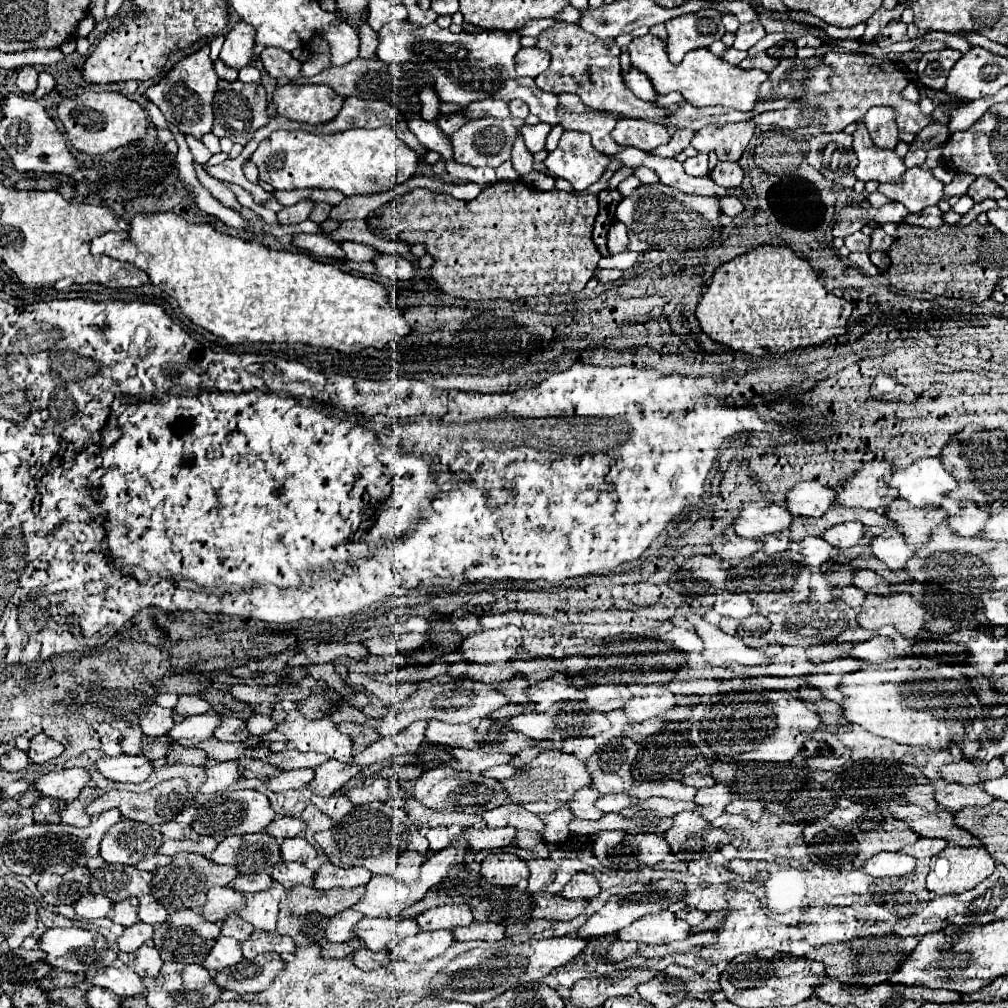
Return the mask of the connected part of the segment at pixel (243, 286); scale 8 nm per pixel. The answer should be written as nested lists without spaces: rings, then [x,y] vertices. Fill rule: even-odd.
[[[166,211],[166,213],[138,213],[130,219],[128,223],[128,237],[126,239],[120,239],[120,241],[114,241],[114,233],[106,233],[106,235],[100,235],[100,237],[94,237],[90,245],[90,253],[92,255],[108,255],[112,259],[120,259],[120,261],[128,261],[128,263],[134,263],[136,267],[140,267],[142,271],[148,273],[150,277],[150,283],[160,287],[162,291],[166,291],[170,297],[174,297],[182,309],[182,313],[194,323],[194,325],[200,325],[204,327],[206,331],[218,335],[218,337],[224,337],[230,345],[238,345],[238,343],[308,343],[308,345],[314,345],[314,347],[326,347],[326,349],[336,349],[336,351],[342,351],[342,353],[356,353],[364,347],[378,347],[382,349],[384,345],[388,343],[396,343],[400,341],[404,335],[410,333],[410,325],[406,323],[406,319],[402,317],[402,311],[390,301],[390,297],[386,295],[384,287],[372,279],[366,279],[366,277],[356,277],[356,275],[350,275],[350,273],[344,273],[340,271],[336,265],[332,263],[322,263],[322,261],[316,261],[312,259],[310,255],[306,253],[290,253],[290,251],[274,251],[274,249],[268,249],[264,247],[262,243],[258,241],[244,241],[240,237],[232,237],[232,235],[226,235],[226,233],[220,233],[216,231],[210,223],[190,223],[186,221],[186,217],[182,217],[180,213],[174,213],[174,211]]]

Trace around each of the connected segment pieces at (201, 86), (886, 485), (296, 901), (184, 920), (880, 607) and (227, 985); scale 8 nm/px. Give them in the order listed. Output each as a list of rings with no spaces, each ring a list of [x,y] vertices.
[[[204,45],[202,49],[180,59],[158,83],[154,83],[146,89],[146,97],[160,107],[166,121],[178,125],[178,129],[182,133],[190,133],[196,139],[200,139],[204,133],[210,133],[212,121],[214,121],[212,95],[216,91],[218,75],[214,71],[208,55],[210,55],[210,47]]]
[[[888,461],[866,463],[838,489],[836,501],[844,507],[882,509],[898,499],[898,491],[890,485],[892,467]]]
[[[296,885],[290,895],[280,903],[280,915],[278,915],[278,931],[282,935],[288,935],[294,939],[294,943],[298,947],[304,945],[324,945],[324,929],[328,927],[330,917],[334,917],[336,913],[356,905],[364,895],[364,887],[356,887],[356,889],[330,889],[330,891],[318,891],[314,887],[306,887],[306,885]]]
[[[180,909],[174,911],[166,923],[156,925],[154,933],[154,945],[160,951],[164,961],[178,961],[178,963],[202,963],[204,957],[208,957],[212,945],[222,935],[220,923],[204,921],[204,915],[192,909]]]
[[[894,593],[884,597],[868,595],[858,613],[858,625],[864,629],[892,625],[904,637],[912,639],[924,627],[924,607],[908,593]]]
[[[260,953],[256,959],[242,959],[238,965],[212,975],[222,989],[242,995],[264,991],[282,971],[284,961],[278,953]]]

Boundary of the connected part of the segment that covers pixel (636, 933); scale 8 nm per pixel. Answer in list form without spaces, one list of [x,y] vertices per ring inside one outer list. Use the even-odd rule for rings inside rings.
[[[662,911],[654,915],[640,917],[632,925],[618,931],[622,941],[636,941],[648,945],[662,945],[682,941],[690,935],[690,925],[678,919],[672,911]]]

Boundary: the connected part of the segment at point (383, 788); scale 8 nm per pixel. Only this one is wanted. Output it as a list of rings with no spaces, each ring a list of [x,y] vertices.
[[[374,779],[374,783],[364,787],[354,787],[348,791],[348,797],[352,803],[372,803],[372,801],[390,801],[392,795],[388,793],[390,779]]]

